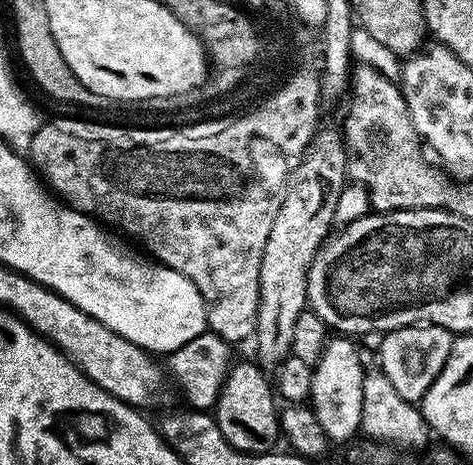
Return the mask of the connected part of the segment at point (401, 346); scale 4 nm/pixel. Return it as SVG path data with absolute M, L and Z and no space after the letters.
M423 324L413 328L397 328L394 332L385 333L380 351L381 372L396 386L400 398L411 402L421 401L423 394L432 386L448 358L455 337L447 328L438 328L434 324Z

